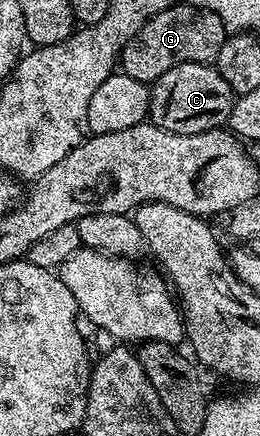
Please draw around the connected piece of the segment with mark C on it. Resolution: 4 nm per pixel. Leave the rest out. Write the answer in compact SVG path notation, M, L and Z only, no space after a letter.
M189 62L168 68L150 86L149 121L173 134L203 134L225 127L230 120L236 95L213 65Z

